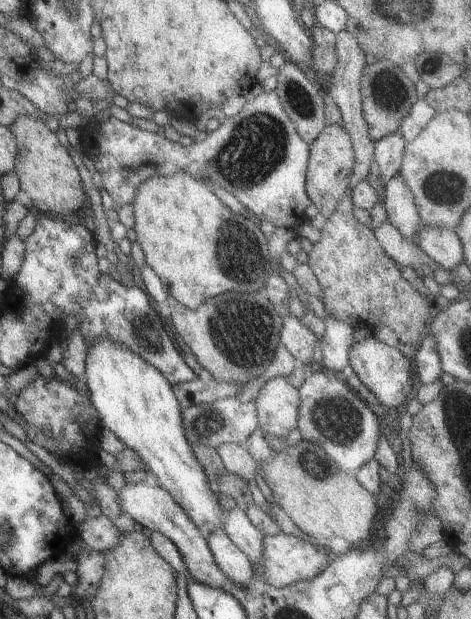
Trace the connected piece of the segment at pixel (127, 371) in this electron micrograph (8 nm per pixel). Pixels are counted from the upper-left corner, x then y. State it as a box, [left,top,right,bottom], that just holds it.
[83,336,225,538]

